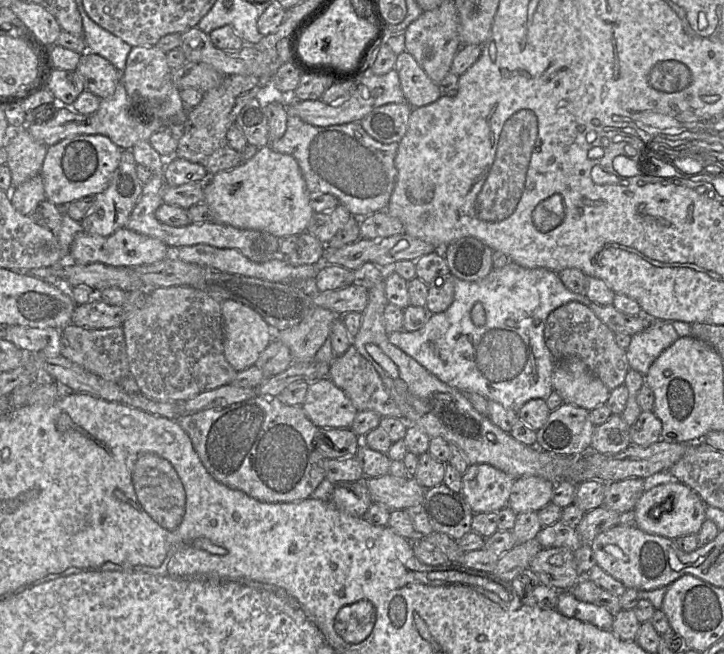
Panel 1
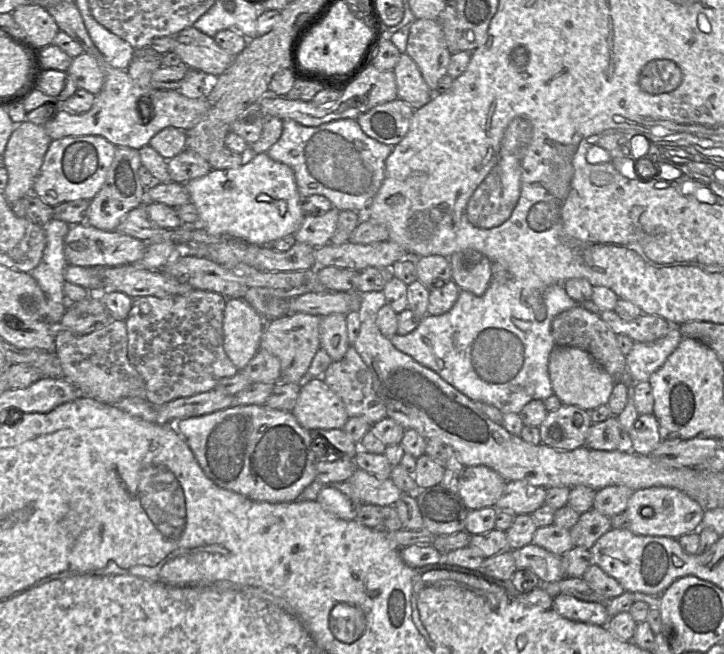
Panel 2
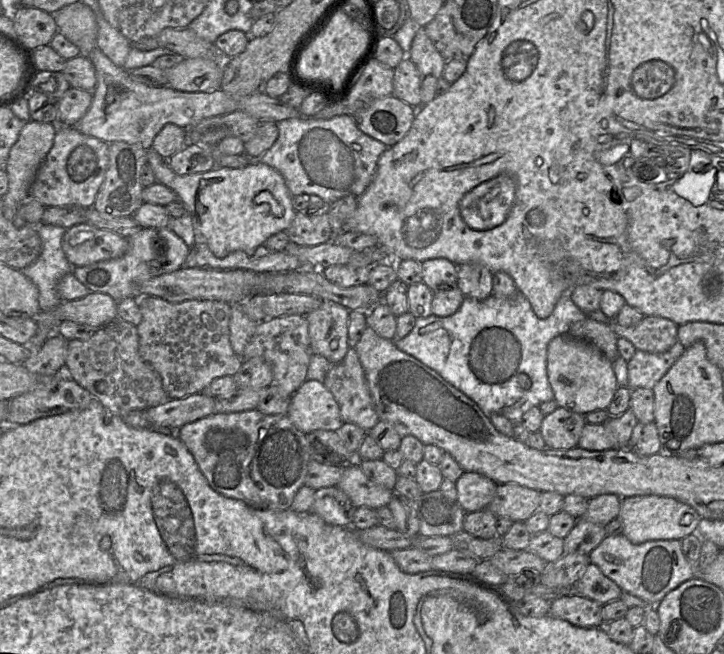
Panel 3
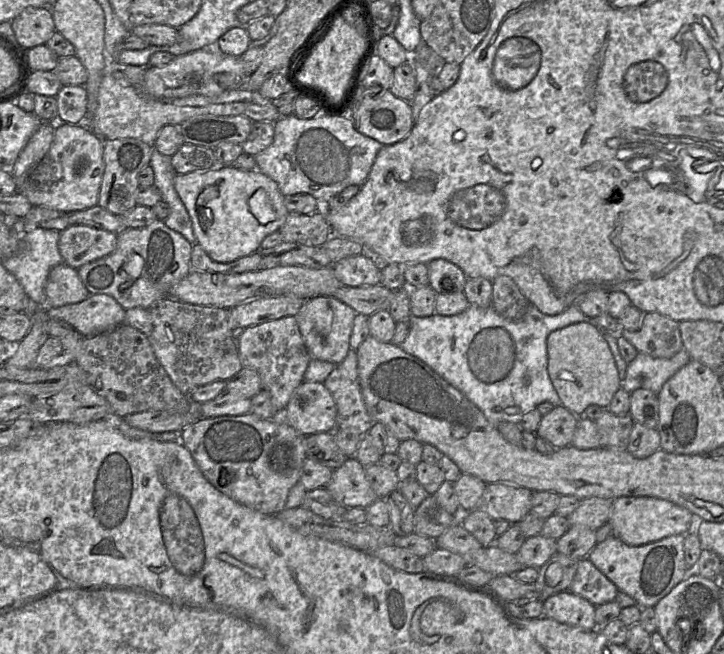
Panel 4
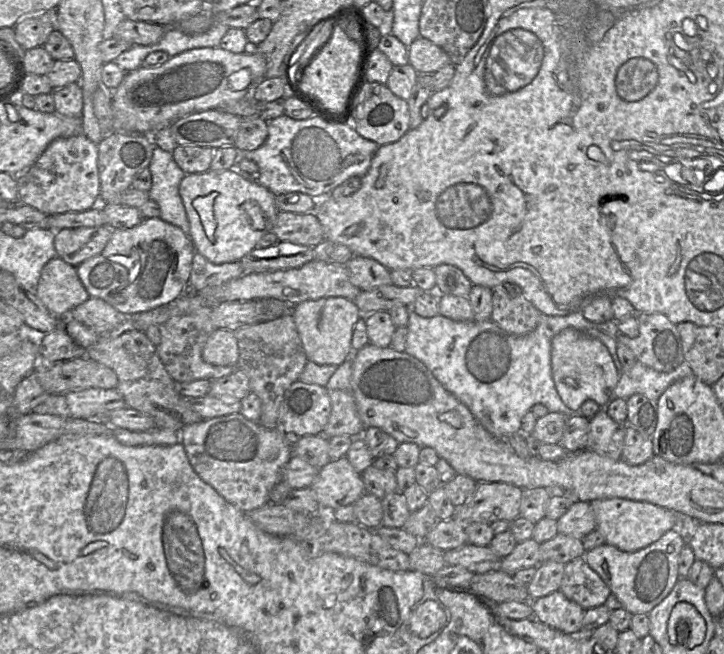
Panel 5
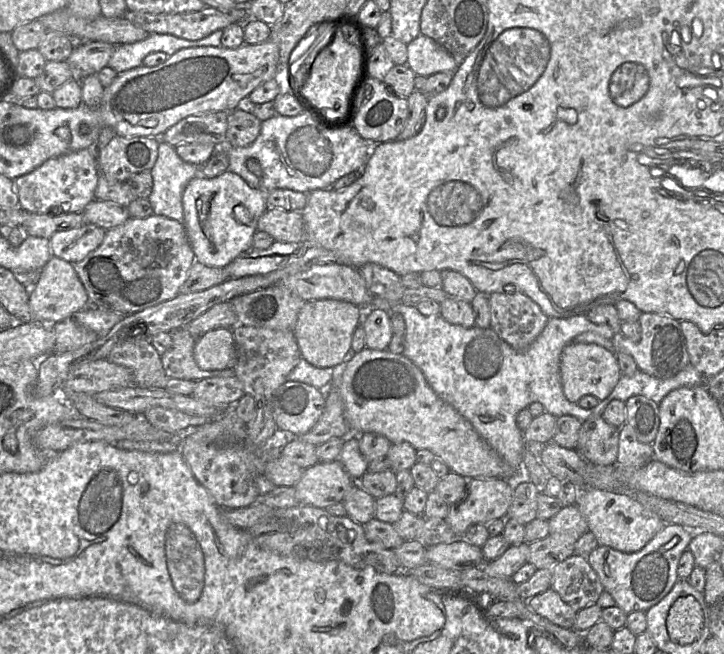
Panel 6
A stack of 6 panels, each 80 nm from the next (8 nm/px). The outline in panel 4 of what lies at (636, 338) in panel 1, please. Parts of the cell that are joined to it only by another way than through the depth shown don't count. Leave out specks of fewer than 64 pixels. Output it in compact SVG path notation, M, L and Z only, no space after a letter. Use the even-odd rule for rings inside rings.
M684 346L671 358L652 357L638 352L635 359L627 363L620 386L629 393L643 388L658 394L664 383L690 360Z

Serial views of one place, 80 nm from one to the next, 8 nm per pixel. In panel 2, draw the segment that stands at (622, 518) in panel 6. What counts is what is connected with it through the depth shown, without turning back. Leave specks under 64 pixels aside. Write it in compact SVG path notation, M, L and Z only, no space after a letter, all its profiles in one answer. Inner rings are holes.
M650 487L634 491L625 510L629 530L636 535L666 536L678 539L702 527L704 509L684 492L670 487Z

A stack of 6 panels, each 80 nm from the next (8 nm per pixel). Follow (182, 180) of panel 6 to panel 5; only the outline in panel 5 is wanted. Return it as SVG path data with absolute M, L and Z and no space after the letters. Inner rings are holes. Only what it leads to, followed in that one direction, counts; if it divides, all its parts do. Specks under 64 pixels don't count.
M155 145L149 164L152 175L150 199L160 207L160 218L179 227L188 237L190 225L179 194L179 184L186 173L177 165L173 153Z

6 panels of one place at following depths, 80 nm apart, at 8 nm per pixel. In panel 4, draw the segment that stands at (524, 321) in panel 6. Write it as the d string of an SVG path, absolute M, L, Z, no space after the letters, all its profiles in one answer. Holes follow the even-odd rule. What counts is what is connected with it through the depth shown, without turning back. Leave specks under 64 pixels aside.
M500 275L492 280L491 306L506 319L521 320L530 304L516 282L509 276Z

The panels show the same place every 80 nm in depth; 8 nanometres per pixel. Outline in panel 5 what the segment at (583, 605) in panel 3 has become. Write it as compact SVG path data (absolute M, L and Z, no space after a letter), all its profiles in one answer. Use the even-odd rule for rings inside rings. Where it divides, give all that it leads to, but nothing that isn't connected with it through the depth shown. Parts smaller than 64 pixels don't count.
M561 591L530 600L530 603L534 611L531 619L569 635L583 635L586 610Z

